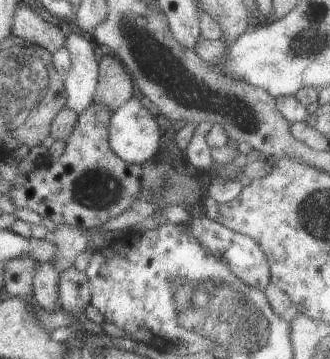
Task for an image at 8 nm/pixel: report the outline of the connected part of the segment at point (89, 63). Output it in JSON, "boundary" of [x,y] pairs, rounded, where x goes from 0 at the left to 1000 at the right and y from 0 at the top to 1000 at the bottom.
{"boundary":[[[227,84],[203,92],[197,136],[212,162],[206,201],[188,217],[197,298],[242,323],[279,290],[297,228],[285,120],[267,100]]]}

